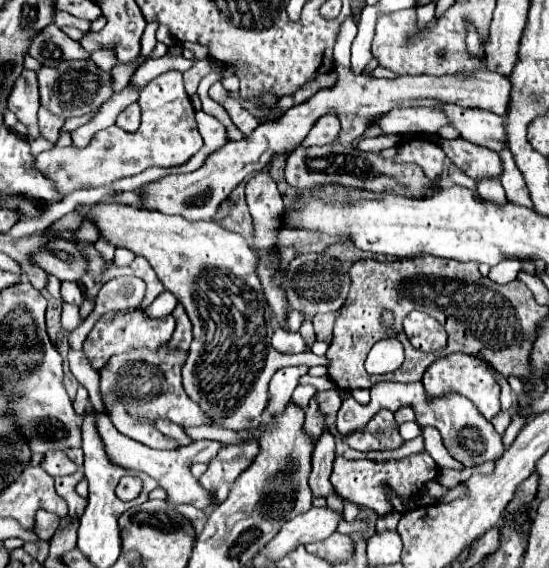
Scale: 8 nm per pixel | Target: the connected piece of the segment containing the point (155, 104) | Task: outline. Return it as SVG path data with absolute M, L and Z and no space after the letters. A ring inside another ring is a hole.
M165 71L155 77L139 97L141 127L135 133L117 129L115 125L97 131L87 147L53 147L39 153L33 163L47 179L55 183L59 195L69 195L77 189L101 187L123 177L137 175L147 167L175 167L187 163L203 145L195 127L195 109L183 87L181 71Z

